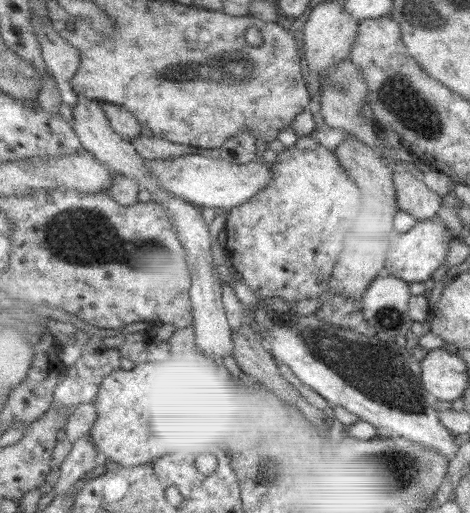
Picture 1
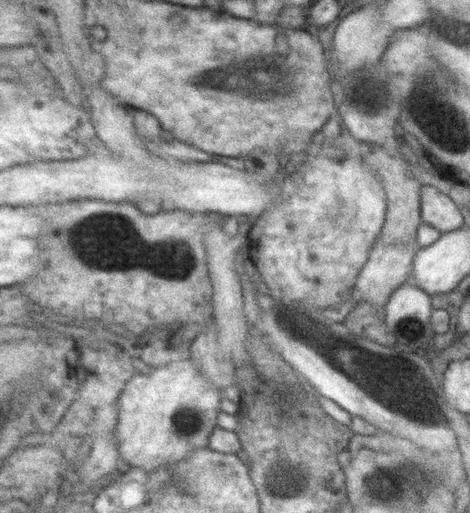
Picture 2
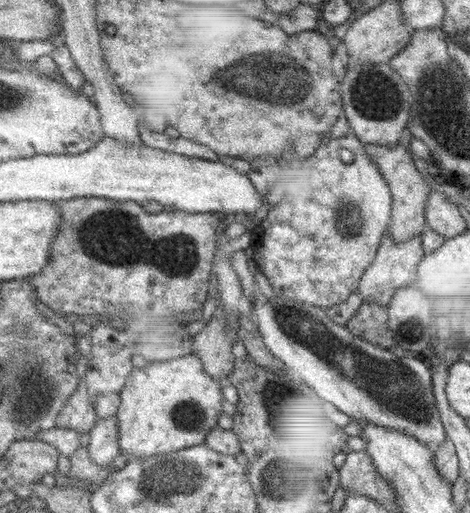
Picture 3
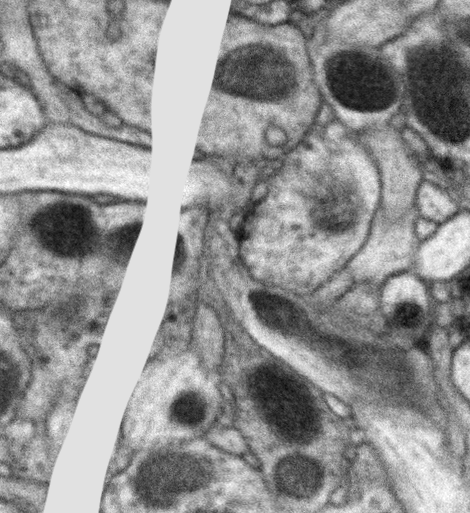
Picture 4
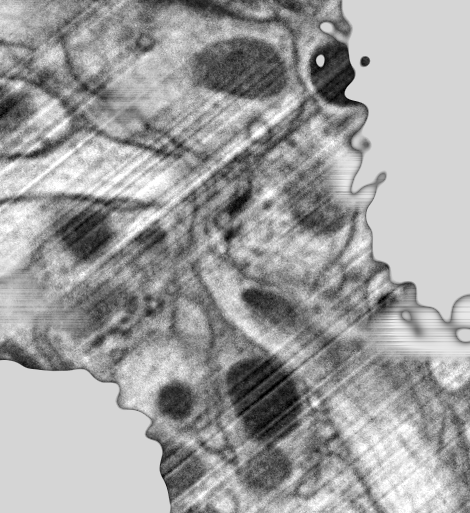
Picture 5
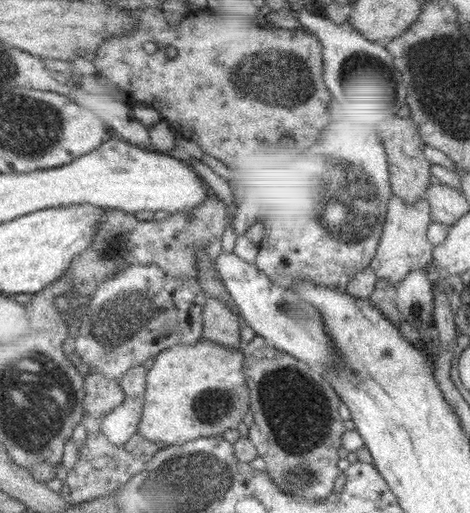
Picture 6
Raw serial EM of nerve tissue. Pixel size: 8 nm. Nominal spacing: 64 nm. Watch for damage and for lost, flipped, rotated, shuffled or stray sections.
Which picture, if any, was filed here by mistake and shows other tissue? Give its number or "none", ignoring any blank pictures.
none

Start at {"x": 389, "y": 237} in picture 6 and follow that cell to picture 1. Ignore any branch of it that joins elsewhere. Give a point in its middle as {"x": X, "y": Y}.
{"x": 362, "y": 259}

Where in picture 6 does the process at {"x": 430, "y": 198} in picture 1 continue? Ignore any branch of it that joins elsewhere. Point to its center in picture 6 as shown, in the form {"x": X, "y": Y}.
{"x": 447, "y": 207}

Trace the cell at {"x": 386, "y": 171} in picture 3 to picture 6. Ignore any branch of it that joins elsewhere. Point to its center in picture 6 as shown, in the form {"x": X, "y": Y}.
{"x": 410, "y": 172}

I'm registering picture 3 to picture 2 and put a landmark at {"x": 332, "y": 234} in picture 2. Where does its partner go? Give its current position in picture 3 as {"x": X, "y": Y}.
{"x": 335, "y": 237}

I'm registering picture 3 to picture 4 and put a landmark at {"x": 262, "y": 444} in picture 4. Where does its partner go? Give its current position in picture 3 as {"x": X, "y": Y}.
{"x": 254, "y": 448}

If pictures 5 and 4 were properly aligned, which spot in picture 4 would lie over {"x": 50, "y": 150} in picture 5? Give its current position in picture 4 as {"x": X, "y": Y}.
{"x": 24, "y": 143}

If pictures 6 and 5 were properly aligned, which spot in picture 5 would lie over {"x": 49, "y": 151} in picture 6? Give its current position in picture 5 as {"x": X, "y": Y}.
{"x": 20, "y": 140}

